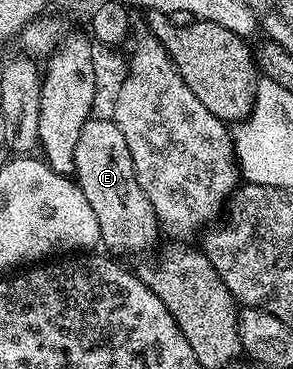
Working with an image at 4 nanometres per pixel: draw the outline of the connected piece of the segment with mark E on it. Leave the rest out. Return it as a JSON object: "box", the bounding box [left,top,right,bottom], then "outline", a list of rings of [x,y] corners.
{"box":[73,115,159,254],"outline":[[[94,115],[84,123],[80,140],[76,142],[73,176],[96,214],[96,223],[100,223],[101,244],[107,245],[111,254],[146,253],[159,244],[156,211],[152,211],[148,195],[144,195],[140,183],[136,183],[136,167],[132,167],[128,143],[118,124],[109,116]]]}

